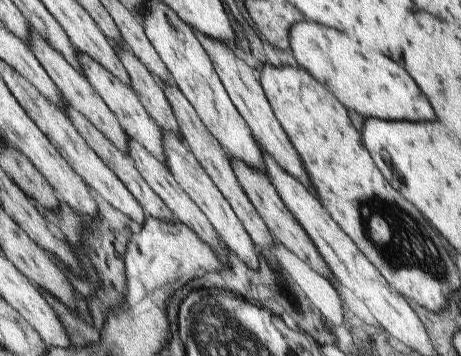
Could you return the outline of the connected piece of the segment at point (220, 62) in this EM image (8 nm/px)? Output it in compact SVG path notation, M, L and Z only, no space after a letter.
M195 30L196 38L202 45L202 48L208 53L212 61L214 70L218 73L228 96L231 101L237 105L242 118L248 123L250 130L253 131L255 139L265 151L280 164L280 166L299 180L314 196L317 193L311 185L308 173L305 171L300 155L296 152L294 145L290 142L288 135L284 132L282 125L278 122L270 103L265 95L265 89L261 85L260 78L254 76L254 72L250 70L250 66L242 60L238 60L238 56L224 44L220 39L210 38L208 35L202 34L199 30Z

